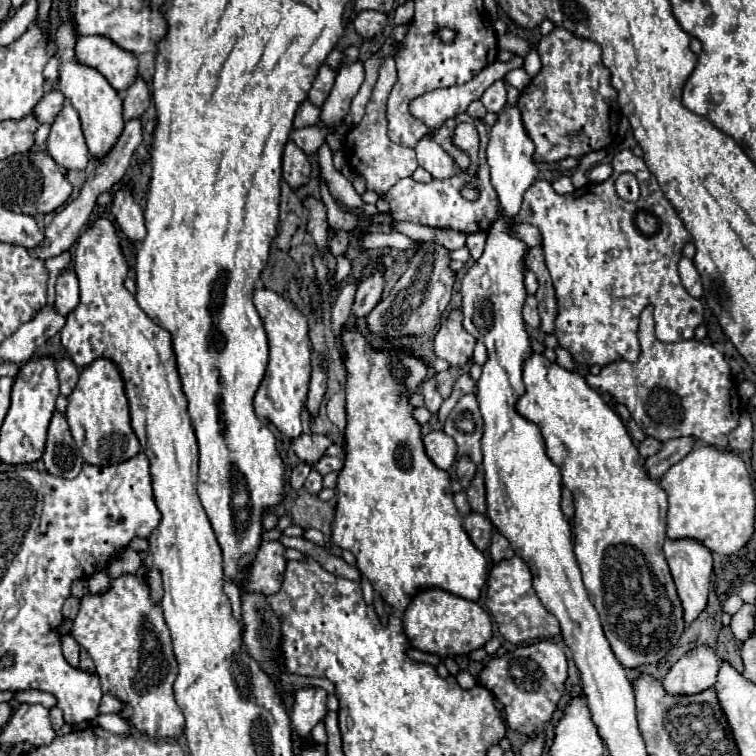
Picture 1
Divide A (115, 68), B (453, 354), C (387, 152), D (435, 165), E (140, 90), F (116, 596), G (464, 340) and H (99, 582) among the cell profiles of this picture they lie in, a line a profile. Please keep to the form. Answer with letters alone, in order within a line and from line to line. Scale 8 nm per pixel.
A
B G
C
D
E
F
H

